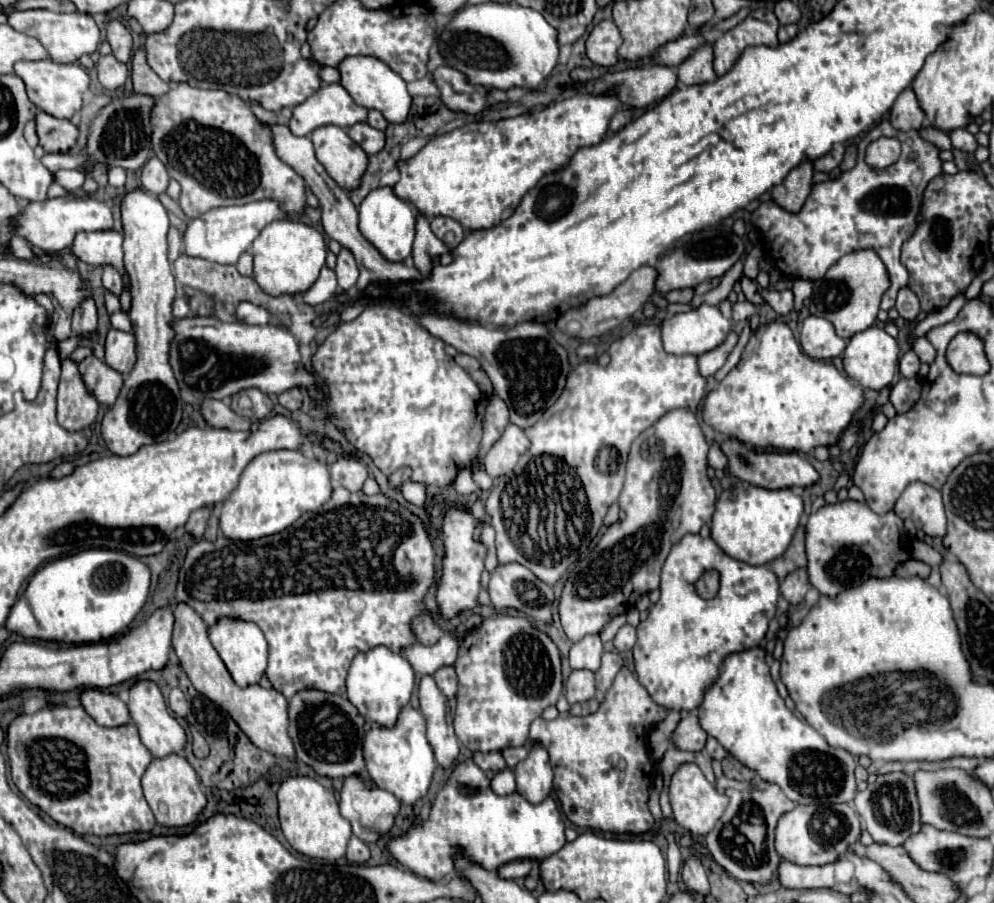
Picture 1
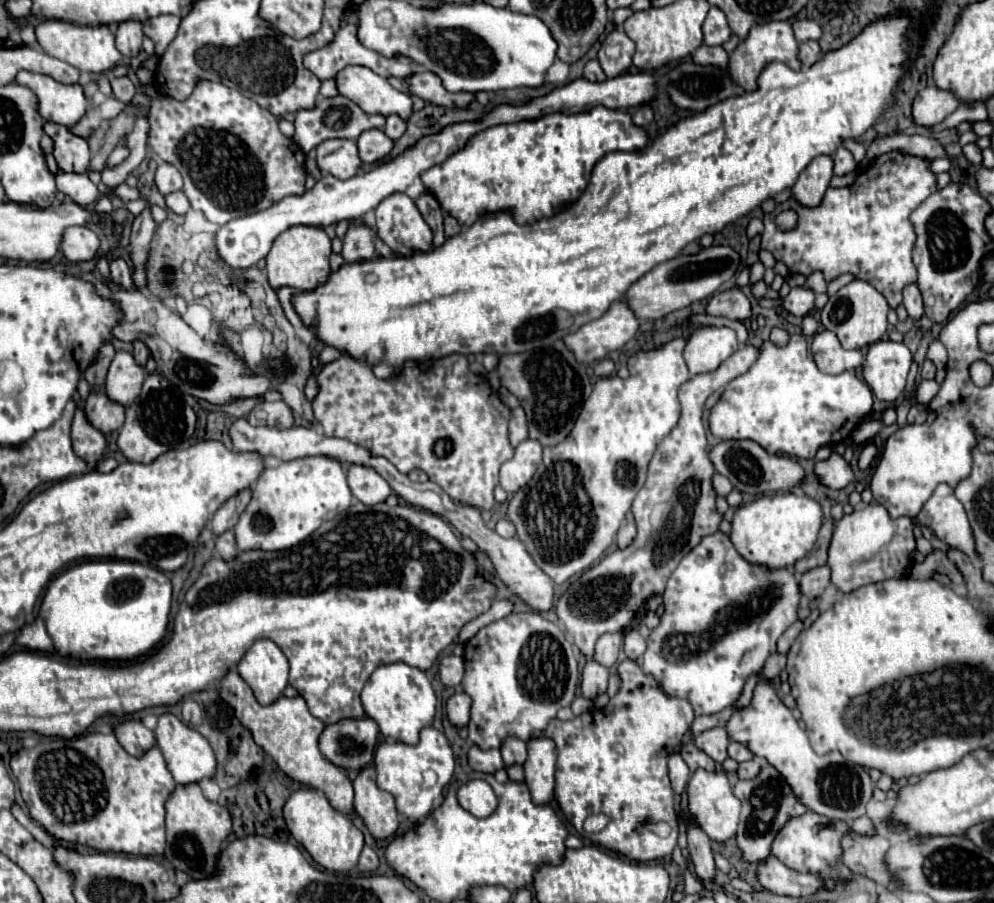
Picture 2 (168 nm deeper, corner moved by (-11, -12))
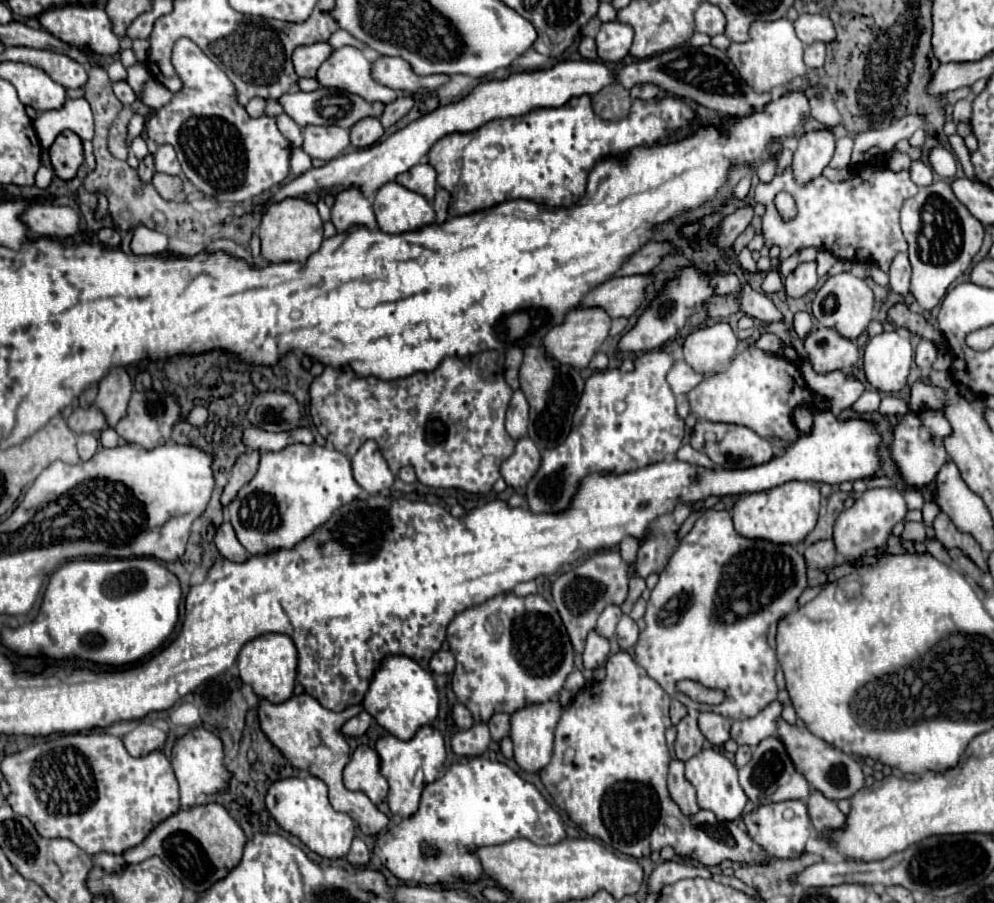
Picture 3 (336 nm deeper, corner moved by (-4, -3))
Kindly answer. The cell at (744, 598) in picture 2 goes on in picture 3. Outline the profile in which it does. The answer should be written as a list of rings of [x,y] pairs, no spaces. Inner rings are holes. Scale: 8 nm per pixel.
[[[709,509],[705,511],[693,525],[693,529],[681,539],[677,551],[671,555],[669,563],[665,565],[665,569],[661,571],[659,575],[659,581],[655,585],[655,589],[651,591],[651,597],[647,601],[647,613],[645,613],[645,623],[647,623],[647,629],[639,633],[639,641],[635,645],[635,655],[637,655],[637,663],[647,671],[647,675],[651,679],[655,679],[663,691],[671,697],[671,699],[679,699],[687,709],[697,709],[697,711],[713,711],[713,713],[719,713],[731,721],[735,719],[747,719],[747,717],[755,717],[761,709],[765,709],[771,701],[777,699],[777,683],[775,683],[775,673],[777,673],[777,655],[775,651],[767,645],[767,631],[769,631],[769,625],[771,623],[777,623],[781,617],[785,617],[787,613],[791,613],[795,607],[797,607],[797,599],[799,595],[807,589],[807,565],[805,565],[805,559],[803,555],[793,547],[793,545],[777,545],[777,543],[771,543],[771,541],[765,541],[765,539],[747,539],[743,535],[739,535],[735,529],[733,529],[733,521],[731,521],[731,515],[729,511],[715,511],[715,509]],[[681,679],[693,679],[693,681],[699,681],[701,685],[709,687],[709,689],[721,689],[725,691],[725,701],[721,705],[703,705],[703,703],[695,703],[691,701],[689,697],[685,697],[683,693],[679,693],[675,689],[675,683],[681,681]]]

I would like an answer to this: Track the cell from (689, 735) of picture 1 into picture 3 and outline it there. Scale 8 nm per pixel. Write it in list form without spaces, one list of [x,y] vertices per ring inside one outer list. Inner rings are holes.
[[[699,713],[699,729],[711,741],[711,745],[721,747],[729,739],[731,723],[717,713]]]

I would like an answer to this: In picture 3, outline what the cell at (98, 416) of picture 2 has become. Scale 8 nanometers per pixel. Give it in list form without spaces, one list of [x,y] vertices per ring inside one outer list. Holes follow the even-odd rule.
[[[89,407],[89,409],[77,409],[73,411],[73,415],[67,419],[69,429],[75,435],[81,433],[93,433],[93,431],[101,431],[105,427],[105,417],[97,407]]]

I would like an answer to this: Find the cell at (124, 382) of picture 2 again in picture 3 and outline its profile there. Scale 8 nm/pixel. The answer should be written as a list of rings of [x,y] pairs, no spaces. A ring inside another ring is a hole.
[[[113,367],[111,373],[99,383],[95,405],[105,415],[109,427],[115,427],[117,421],[127,415],[127,403],[131,391],[133,391],[133,383],[123,367]]]

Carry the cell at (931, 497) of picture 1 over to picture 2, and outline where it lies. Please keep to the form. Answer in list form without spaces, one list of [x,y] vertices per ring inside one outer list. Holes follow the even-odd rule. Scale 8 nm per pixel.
[[[940,484],[934,490],[934,494],[928,498],[924,508],[916,516],[916,522],[932,530],[950,548],[964,552],[972,560],[976,558],[974,538],[966,512],[948,484]]]

